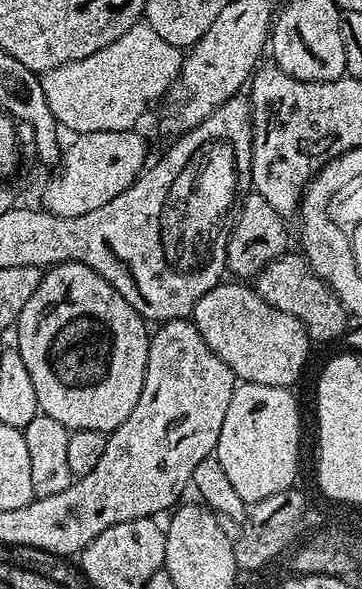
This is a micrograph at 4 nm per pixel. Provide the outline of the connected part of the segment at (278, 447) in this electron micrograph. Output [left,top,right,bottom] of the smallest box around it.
[214,382,300,506]

